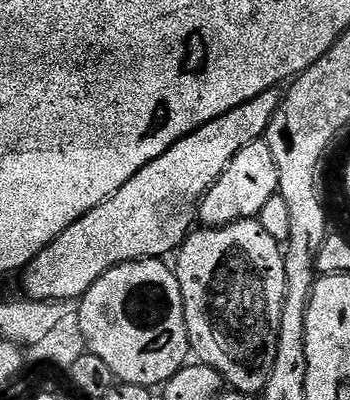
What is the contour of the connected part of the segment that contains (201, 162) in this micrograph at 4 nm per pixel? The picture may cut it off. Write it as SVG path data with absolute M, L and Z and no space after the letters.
M279 89L265 91L257 95L257 99L249 99L249 103L241 103L241 107L233 107L233 111L185 135L173 143L165 155L157 155L153 163L141 167L117 195L109 195L109 199L93 207L89 215L81 215L73 227L65 227L41 255L27 264L21 273L23 289L27 292L24 294L33 301L71 303L82 299L89 287L113 267L130 261L163 259L168 256L166 253L174 254L192 232L199 202L209 187L217 183L237 151L245 151L249 143L266 134L280 100Z

